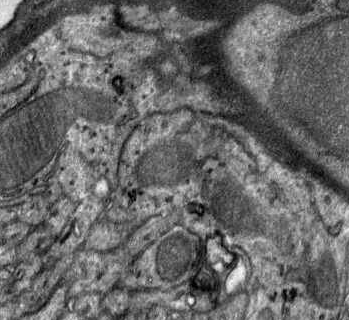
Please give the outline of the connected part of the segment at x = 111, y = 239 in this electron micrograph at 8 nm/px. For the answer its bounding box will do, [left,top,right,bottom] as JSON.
[81,217,136,252]

